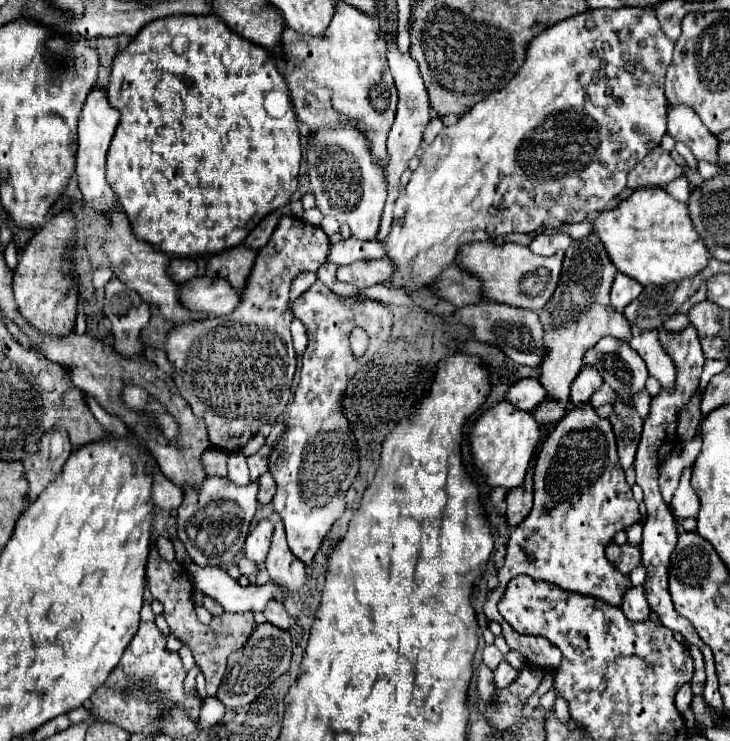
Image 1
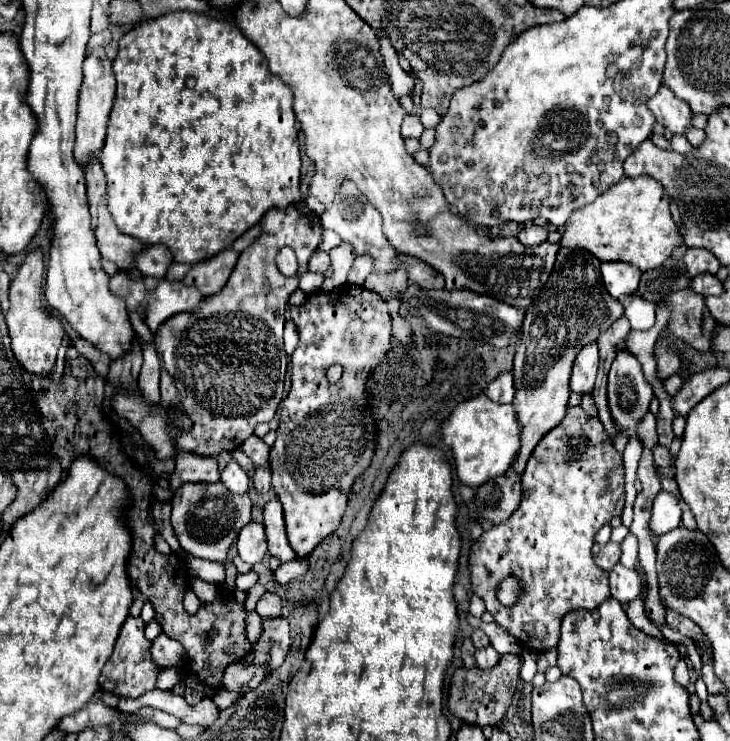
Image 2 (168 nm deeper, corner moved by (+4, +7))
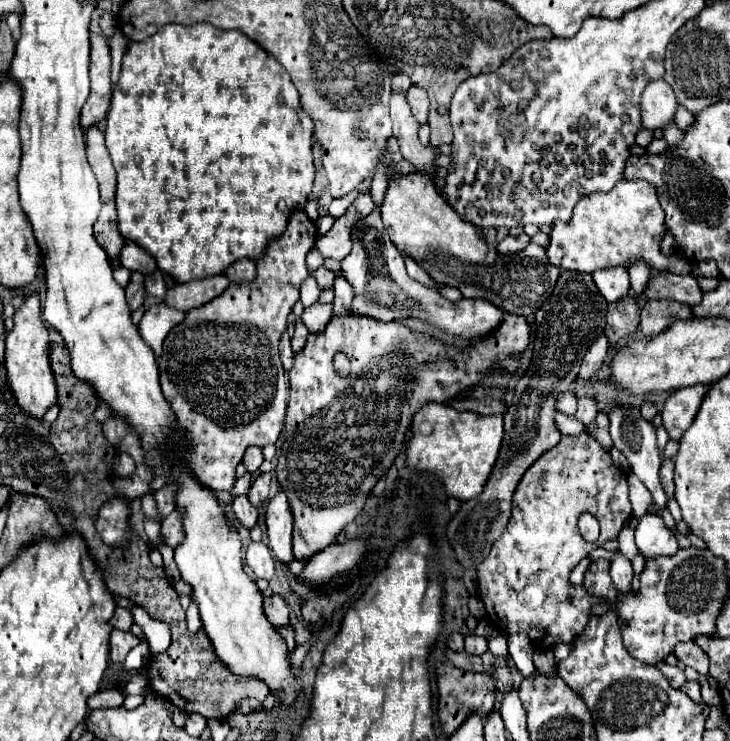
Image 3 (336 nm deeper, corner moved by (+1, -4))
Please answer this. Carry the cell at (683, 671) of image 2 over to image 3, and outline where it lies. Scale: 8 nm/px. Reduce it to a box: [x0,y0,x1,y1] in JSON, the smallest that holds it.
[657,663,687,689]

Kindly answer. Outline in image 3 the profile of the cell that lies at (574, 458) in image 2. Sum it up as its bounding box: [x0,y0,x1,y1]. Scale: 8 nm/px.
[477,431,631,651]

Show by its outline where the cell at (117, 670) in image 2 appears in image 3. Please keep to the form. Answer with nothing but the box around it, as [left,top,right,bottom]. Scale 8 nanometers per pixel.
[111,629,139,663]

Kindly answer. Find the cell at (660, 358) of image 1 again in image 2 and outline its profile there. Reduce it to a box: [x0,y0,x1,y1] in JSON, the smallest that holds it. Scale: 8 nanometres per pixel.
[624,292,656,330]

